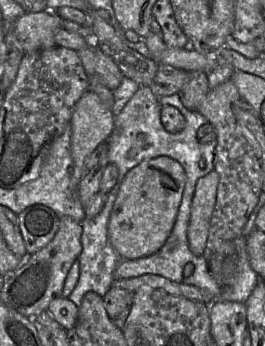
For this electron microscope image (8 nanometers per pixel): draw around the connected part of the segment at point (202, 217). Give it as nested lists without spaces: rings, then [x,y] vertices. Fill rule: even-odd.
[[[214,170],[198,179],[196,183],[187,228],[189,248],[196,256],[202,256],[205,251],[218,183],[219,175]]]

